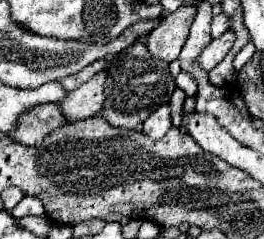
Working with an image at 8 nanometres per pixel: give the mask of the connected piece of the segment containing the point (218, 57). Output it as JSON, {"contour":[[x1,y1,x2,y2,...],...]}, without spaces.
{"contour":[[227,30,221,38,211,40,211,42,205,46,205,50,197,56,195,64,197,64,199,68,203,68,203,70,211,70,211,68,215,68,215,66,227,56,227,52,231,50,233,40,235,40,235,34,233,34,231,30]]}

